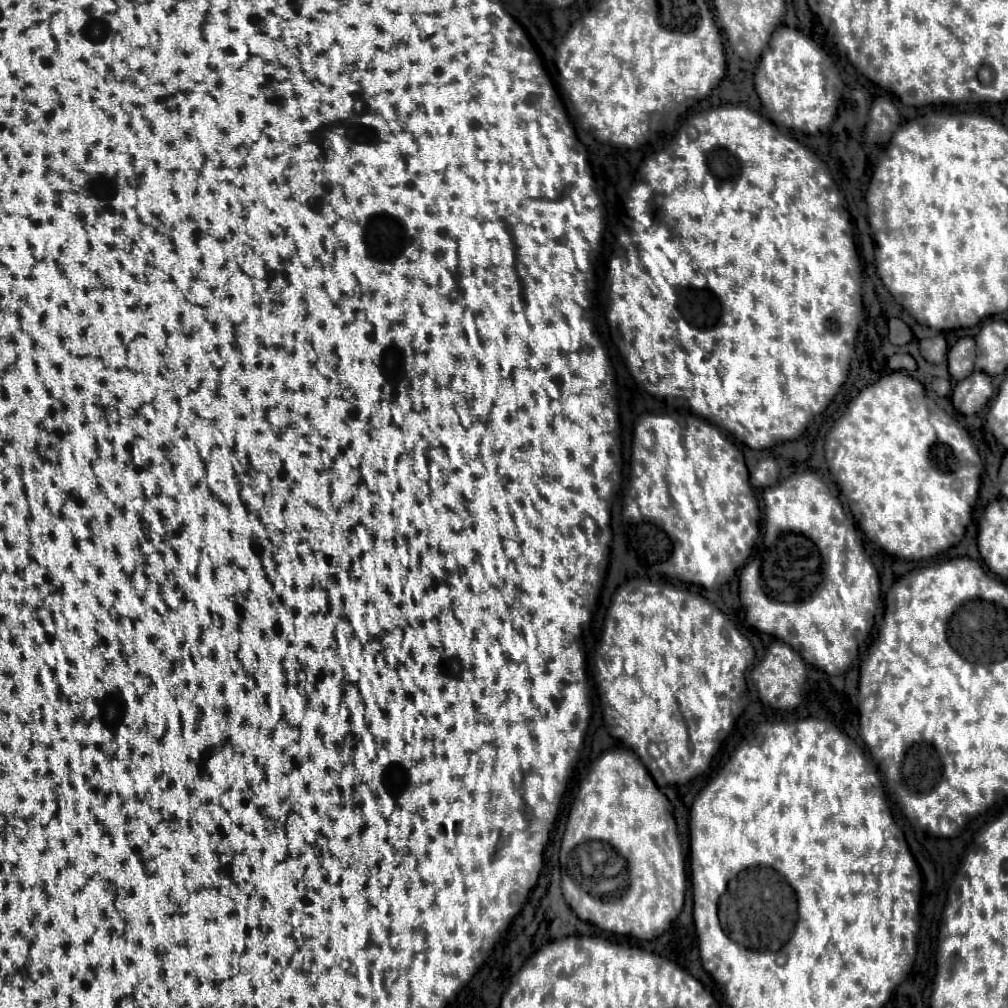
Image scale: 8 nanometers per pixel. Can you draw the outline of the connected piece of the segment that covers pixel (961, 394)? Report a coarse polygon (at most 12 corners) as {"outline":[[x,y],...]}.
{"outline":[[972,372],[954,386],[952,406],[972,416],[994,394],[992,378]]}

